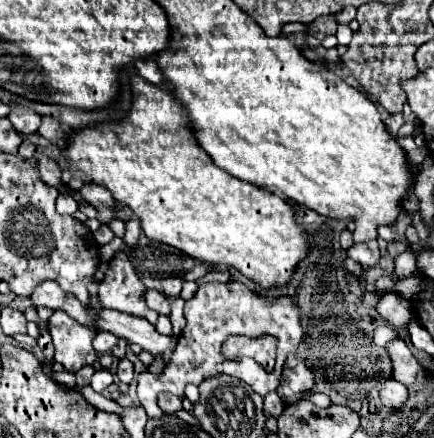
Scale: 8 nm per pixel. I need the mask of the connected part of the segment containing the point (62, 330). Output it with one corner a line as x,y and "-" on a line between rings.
54,313
48,319
48,329
56,347
54,361
62,363
66,371
76,373
84,365
92,365
96,361
96,351
92,347
92,339
96,335
94,327
80,325
66,313

